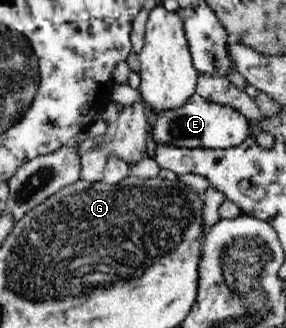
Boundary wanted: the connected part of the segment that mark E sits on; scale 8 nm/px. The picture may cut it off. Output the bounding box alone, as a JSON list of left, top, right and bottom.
[148,93,249,149]

